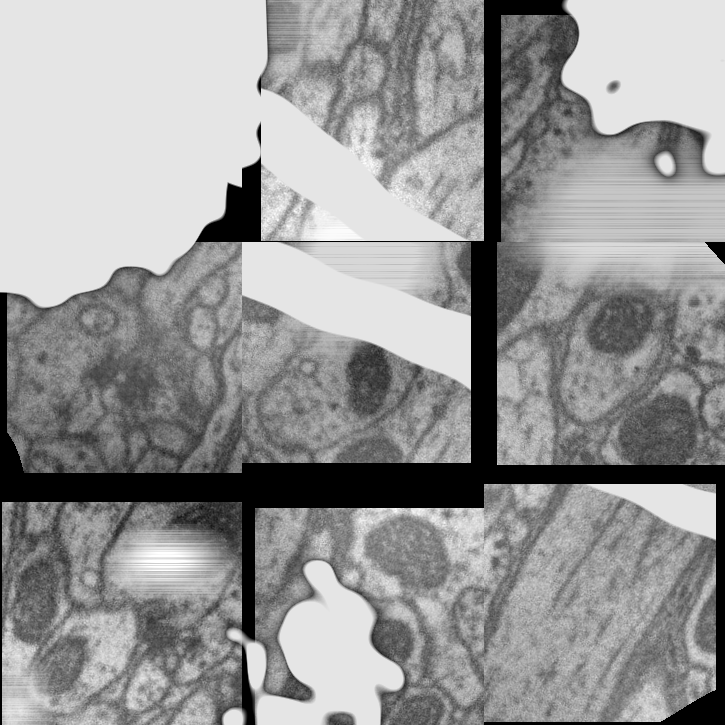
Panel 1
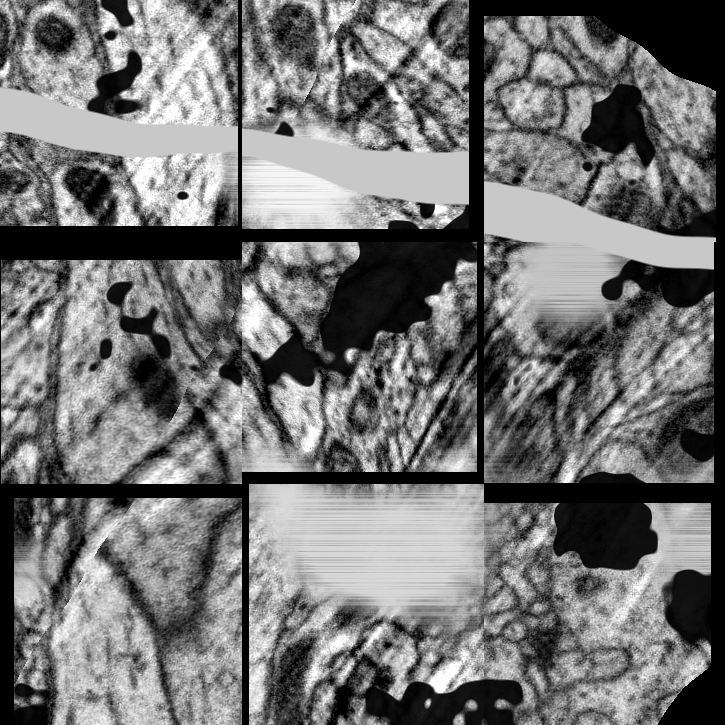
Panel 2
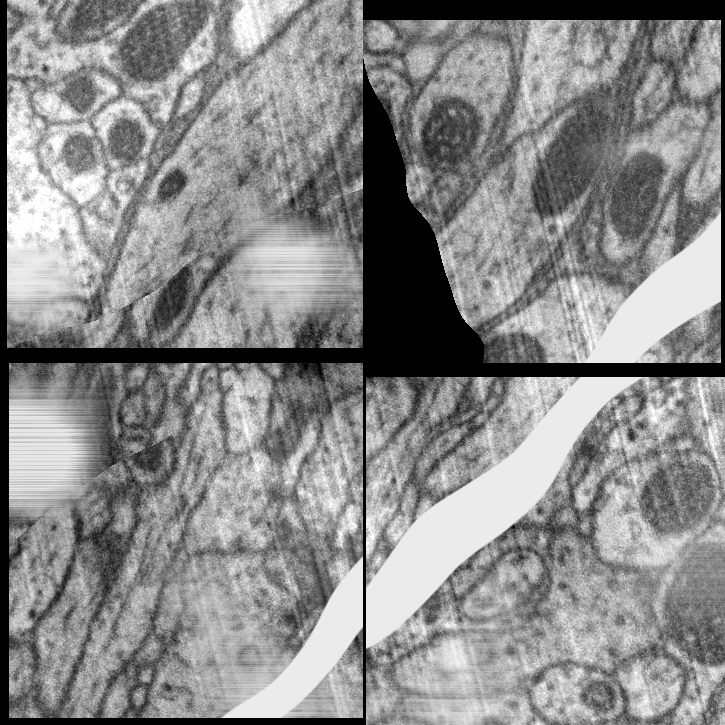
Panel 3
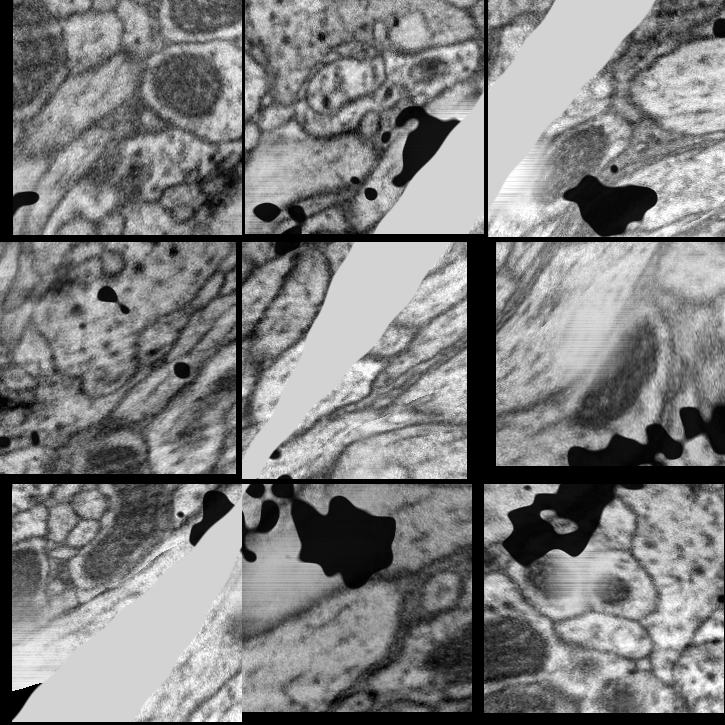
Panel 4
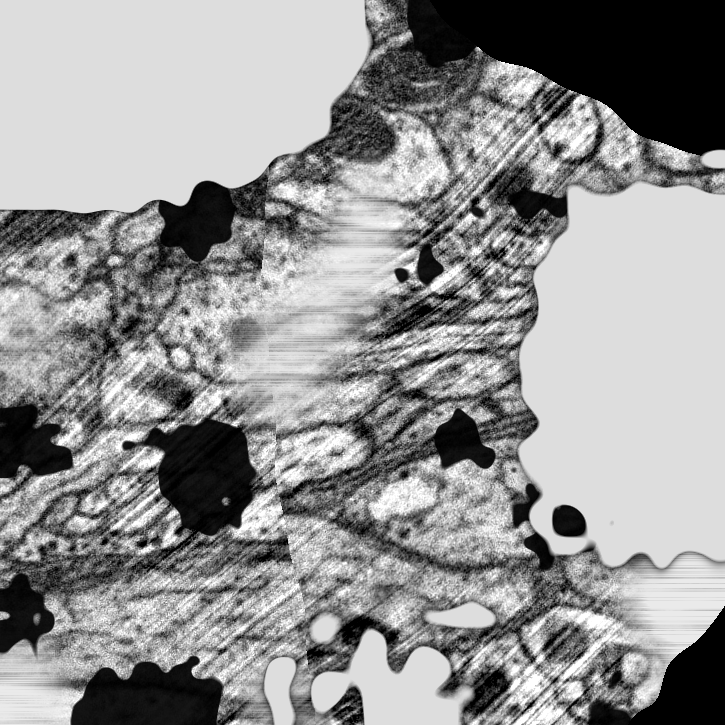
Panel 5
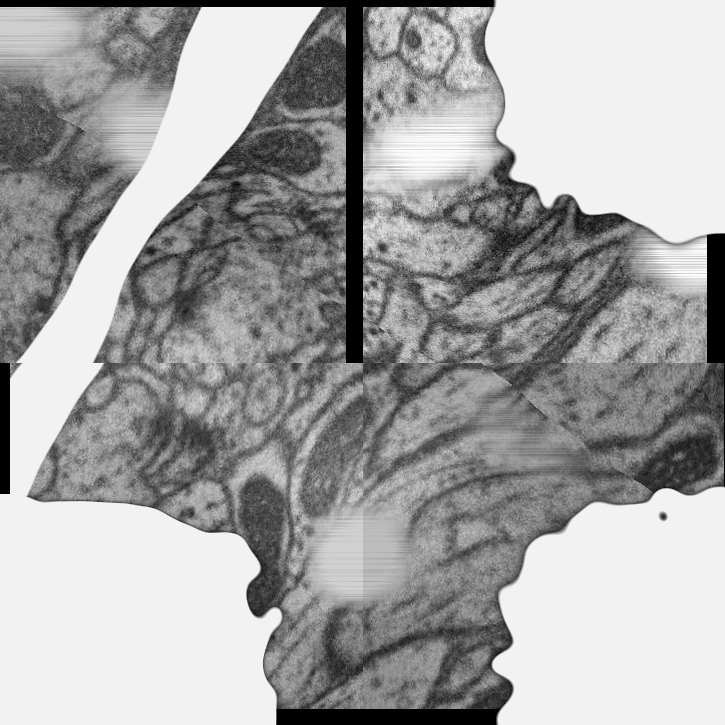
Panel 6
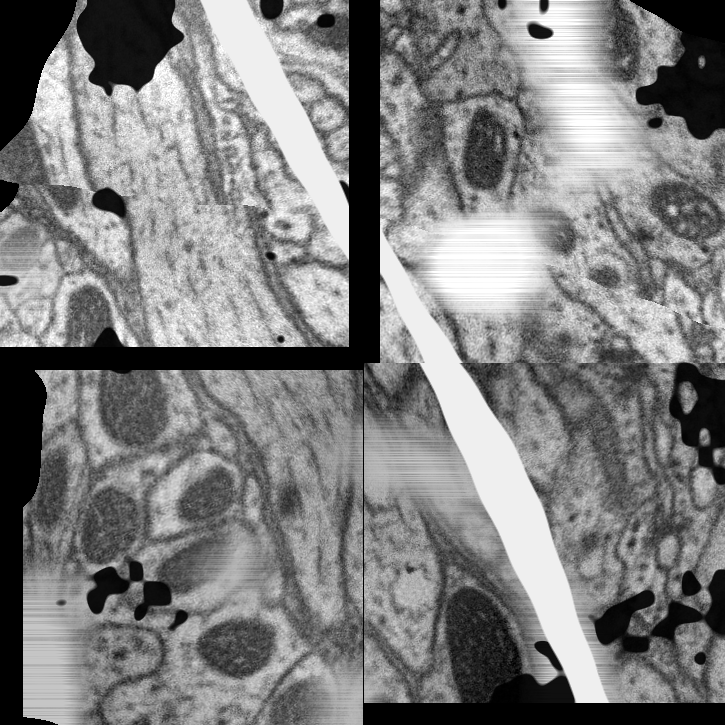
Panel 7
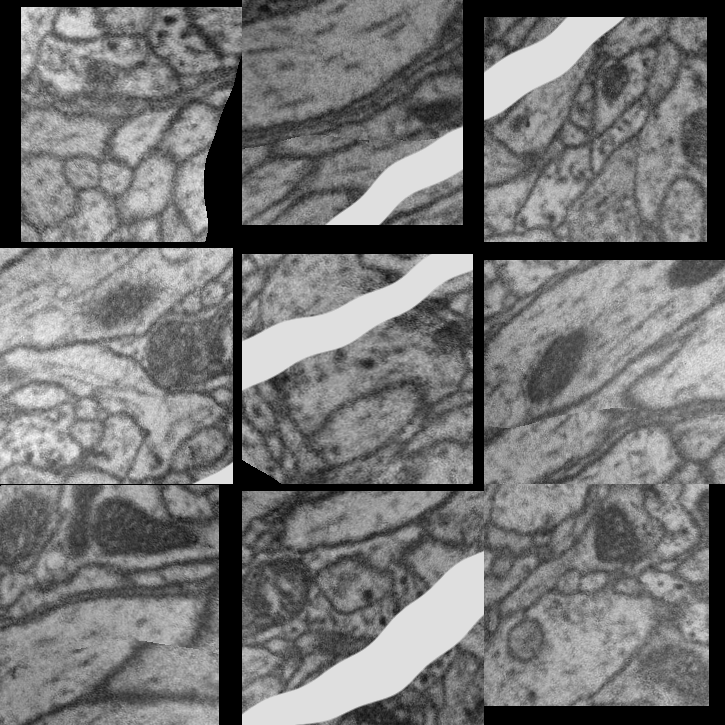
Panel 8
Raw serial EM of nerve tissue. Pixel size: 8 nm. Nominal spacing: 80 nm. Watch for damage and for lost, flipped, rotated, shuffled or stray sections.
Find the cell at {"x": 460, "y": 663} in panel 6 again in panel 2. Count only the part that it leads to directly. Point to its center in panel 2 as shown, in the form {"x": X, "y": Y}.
{"x": 56, "y": 549}

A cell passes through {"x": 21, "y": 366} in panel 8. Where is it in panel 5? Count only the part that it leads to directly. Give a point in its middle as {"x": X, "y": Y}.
{"x": 155, "y": 502}

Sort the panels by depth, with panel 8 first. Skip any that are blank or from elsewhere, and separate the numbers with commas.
8, 2, 6, 4, 3, 5, 7, 1

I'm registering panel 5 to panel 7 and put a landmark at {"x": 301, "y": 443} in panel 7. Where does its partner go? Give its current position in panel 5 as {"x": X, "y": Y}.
{"x": 321, "y": 599}

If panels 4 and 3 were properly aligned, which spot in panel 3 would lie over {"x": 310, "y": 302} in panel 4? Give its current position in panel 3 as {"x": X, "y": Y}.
{"x": 41, "y": 679}

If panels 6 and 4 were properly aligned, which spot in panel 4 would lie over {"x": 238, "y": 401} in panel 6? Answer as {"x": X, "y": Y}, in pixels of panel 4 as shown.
{"x": 73, "y": 388}

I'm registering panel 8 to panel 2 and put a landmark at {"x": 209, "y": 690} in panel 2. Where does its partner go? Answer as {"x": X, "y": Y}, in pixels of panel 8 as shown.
{"x": 52, "y": 277}

